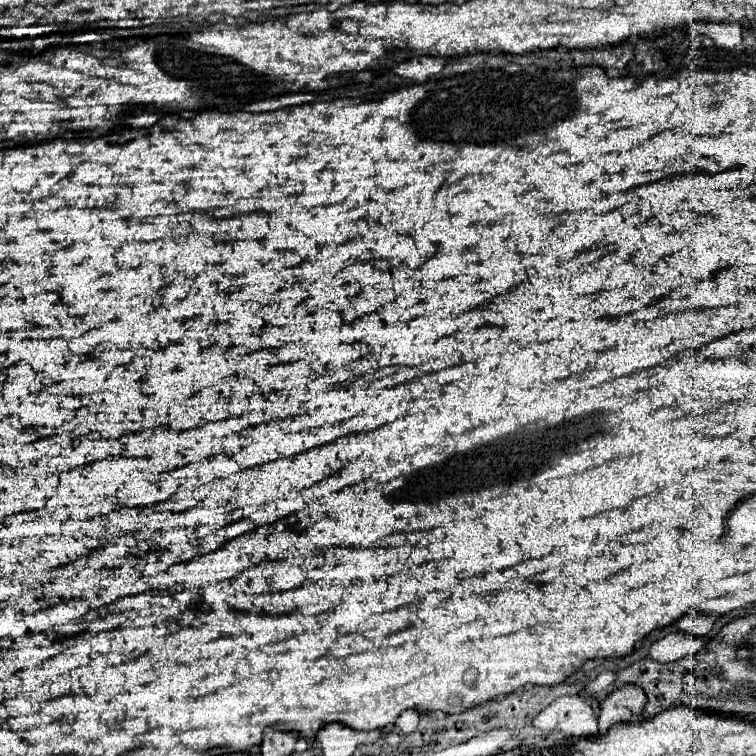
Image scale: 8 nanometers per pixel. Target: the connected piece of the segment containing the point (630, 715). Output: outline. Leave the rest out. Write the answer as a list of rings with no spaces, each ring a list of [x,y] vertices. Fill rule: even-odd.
[[[625,685],[611,695],[601,705],[599,713],[599,731],[607,733],[617,723],[629,723],[641,717],[643,707],[647,703],[647,697],[641,687],[637,685]]]

